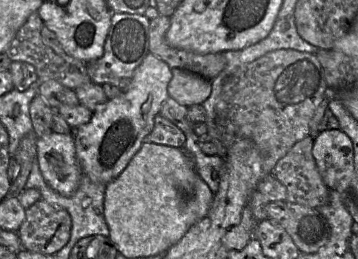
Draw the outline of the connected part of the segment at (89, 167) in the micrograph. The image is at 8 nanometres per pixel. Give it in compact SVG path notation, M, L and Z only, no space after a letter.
M148 53L136 68L129 85L121 89L123 93L100 105L87 124L73 130L77 159L84 174L107 185L122 173L152 131L155 117L169 98L168 84L171 79L172 68Z

